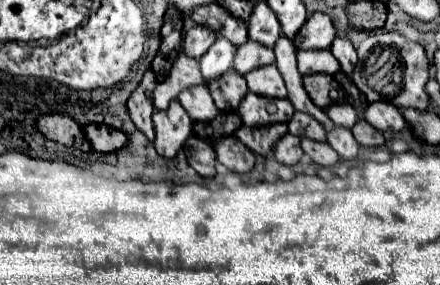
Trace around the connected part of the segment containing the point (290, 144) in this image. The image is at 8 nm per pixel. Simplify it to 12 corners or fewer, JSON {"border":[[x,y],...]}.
{"border":[[283,135],[275,147],[275,159],[295,165],[301,155],[301,139]]}

